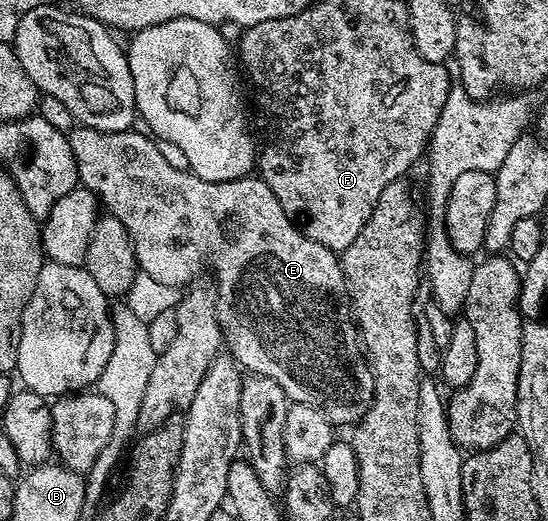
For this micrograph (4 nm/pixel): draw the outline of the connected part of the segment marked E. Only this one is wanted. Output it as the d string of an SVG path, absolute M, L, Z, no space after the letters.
M81 125L70 129L67 136L71 143L71 151L77 160L78 182L84 188L97 194L100 204L104 208L105 205L109 208L106 209L108 216L119 219L119 223L123 223L123 227L127 227L127 235L131 235L131 243L137 256L138 270L151 275L151 279L155 279L155 283L185 287L196 282L200 278L197 276L210 265L213 268L214 279L212 278L212 280L215 282L217 291L217 322L221 328L223 345L228 352L233 354L233 358L236 359L242 370L258 377L275 379L275 383L279 383L279 387L283 387L290 402L315 406L333 422L334 426L356 426L373 401L373 371L369 368L369 362L363 356L362 350L355 340L355 333L351 328L350 318L347 316L347 286L338 254L323 247L323 243L315 243L315 239L307 239L307 235L303 235L301 230L293 224L293 220L286 215L283 207L279 207L279 199L275 199L271 187L267 187L267 183L262 181L260 176L250 175L230 181L204 181L199 179L199 175L190 173L188 169L171 167L171 163L167 163L167 159L163 159L163 154L159 152L157 141L153 137L144 137L133 132L132 129L100 133L92 129L90 125Z

